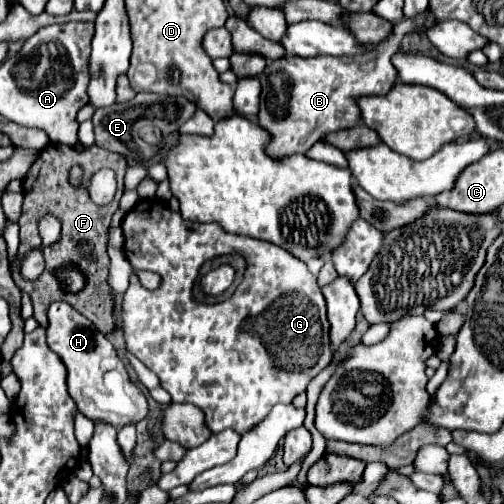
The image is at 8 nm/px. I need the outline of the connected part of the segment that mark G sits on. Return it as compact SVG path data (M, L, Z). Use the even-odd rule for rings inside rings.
M142 199L132 211L128 211L128 215L122 221L122 231L124 231L124 255L126 259L132 263L134 271L136 269L148 269L154 271L158 275L162 275L162 283L156 291L148 291L140 285L138 277L132 275L130 277L130 287L124 295L124 303L122 303L122 329L124 329L124 339L128 345L128 351L138 357L150 371L154 371L162 383L162 387L172 395L174 403L192 403L196 407L200 407L206 415L206 425L212 433L220 433L222 429L234 429L236 433L246 433L246 429L250 429L250 425L256 425L258 421L262 421L262 417L266 417L266 413L270 413L270 409L276 403L292 403L292 399L306 391L306 385L332 361L332 353L330 353L330 323L326 319L326 303L322 297L322 291L316 283L316 277L308 271L304 261L298 261L296 257L290 257L284 249L278 249L278 245L274 247L268 241L260 241L260 239L250 239L246 235L230 235L222 229L218 229L218 225L210 225L210 223L196 223L196 221L184 221L180 217L178 211L172 211L168 207L166 201L158 201L158 199ZM228 253L240 253L246 259L246 271L244 271L244 281L238 285L238 289L234 291L234 295L226 301L214 303L214 305L202 305L196 303L192 299L192 285L199 276L200 267L204 262L211 260L217 256L228 255Z

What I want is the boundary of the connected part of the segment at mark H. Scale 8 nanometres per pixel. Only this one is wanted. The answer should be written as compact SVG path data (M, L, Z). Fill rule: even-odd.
M54 303L48 309L48 321L50 321L50 325L48 325L48 345L54 349L54 353L58 353L62 357L62 361L68 369L68 391L70 391L72 399L76 401L78 411L92 421L104 421L106 425L112 425L116 429L122 429L124 425L136 425L138 421L146 419L148 403L146 403L146 397L144 397L142 389L134 381L130 381L126 365L118 357L114 345L90 323L90 319L80 315L68 303Z

